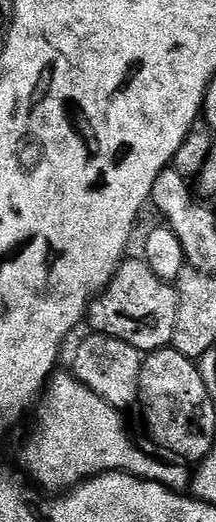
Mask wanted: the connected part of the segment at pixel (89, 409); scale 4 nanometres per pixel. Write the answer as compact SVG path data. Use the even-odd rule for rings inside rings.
M54 372L49 378L36 402L37 426L33 429L29 454L25 457L30 475L42 490L50 489L50 494L57 495L91 477L98 477L100 473L129 473L133 477L142 477L144 481L157 481L174 491L190 488L191 481L187 473L185 477L184 464L166 463L152 452L149 454L137 449L121 418L122 410L99 399L99 395L78 381L72 372L61 372Z

